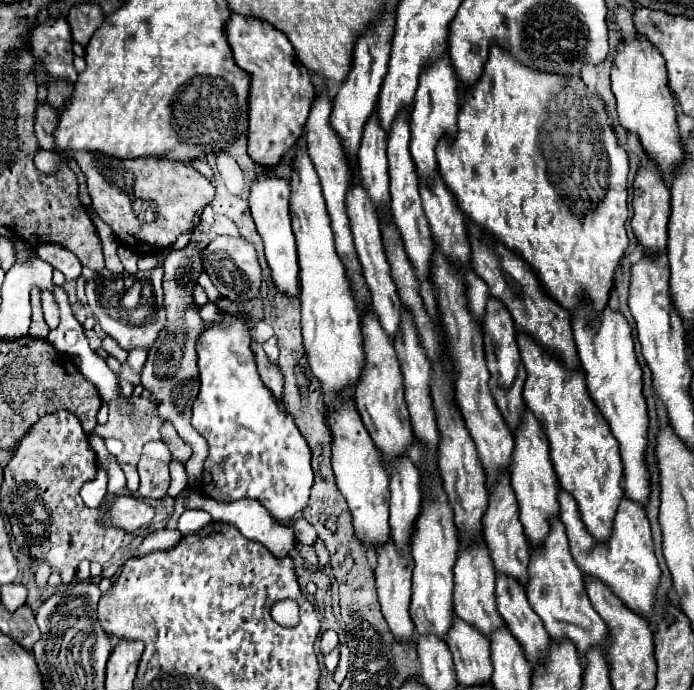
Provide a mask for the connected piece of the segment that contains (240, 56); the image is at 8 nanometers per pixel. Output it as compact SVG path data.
M232 13L226 21L226 39L234 63L250 75L248 91L248 155L262 165L274 165L302 135L314 87L308 69L296 59L288 37L268 21Z

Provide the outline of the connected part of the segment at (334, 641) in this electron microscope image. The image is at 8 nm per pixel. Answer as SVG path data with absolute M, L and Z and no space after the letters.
M326 631L322 637L320 637L320 651L322 655L328 655L334 647L338 645L338 633L336 631Z

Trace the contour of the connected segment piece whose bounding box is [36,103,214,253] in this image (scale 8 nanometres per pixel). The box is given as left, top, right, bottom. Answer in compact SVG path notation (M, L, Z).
M48 103L38 105L36 137L40 147L54 151L64 159L74 159L88 179L88 191L98 217L106 221L118 239L136 239L146 243L146 253L160 251L172 245L182 233L192 229L196 211L204 209L214 199L214 187L194 167L158 157L116 159L96 151L58 151L54 145L54 129L58 111Z

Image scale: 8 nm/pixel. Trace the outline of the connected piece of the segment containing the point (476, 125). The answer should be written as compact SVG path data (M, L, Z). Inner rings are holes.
M496 43L490 47L488 61L484 63L480 79L464 91L462 107L458 113L458 133L454 139L442 137L436 145L436 159L438 159L438 171L448 185L448 189L456 195L456 201L460 203L464 215L488 229L498 241L502 241L510 251L520 255L532 269L536 269L536 277L540 283L544 283L544 289L552 299L556 299L564 309L572 309L582 301L582 295L588 295L592 301L592 307L606 307L608 295L612 289L614 271L620 265L620 259L628 247L626 237L626 219L628 219L628 205L626 205L626 177L628 177L628 155L618 145L614 129L608 125L608 117L604 113L604 103L598 95L592 95L584 81L580 77L566 77L560 73L548 73L548 71L536 71L520 61L516 61L510 53L500 49Z

